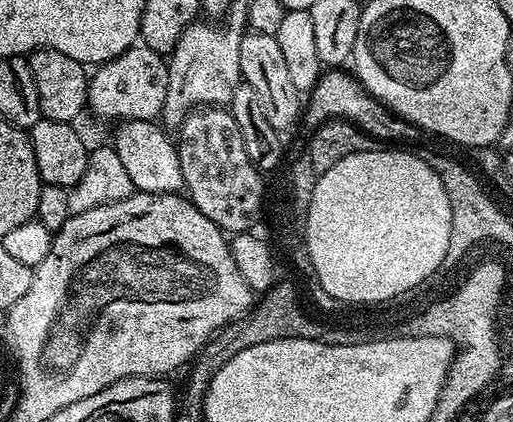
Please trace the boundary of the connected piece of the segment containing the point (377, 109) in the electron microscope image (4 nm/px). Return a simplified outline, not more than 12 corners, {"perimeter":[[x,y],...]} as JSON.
{"perimeter":[[326,69],[305,96],[300,127],[343,119],[382,145],[420,129],[346,69]]}

